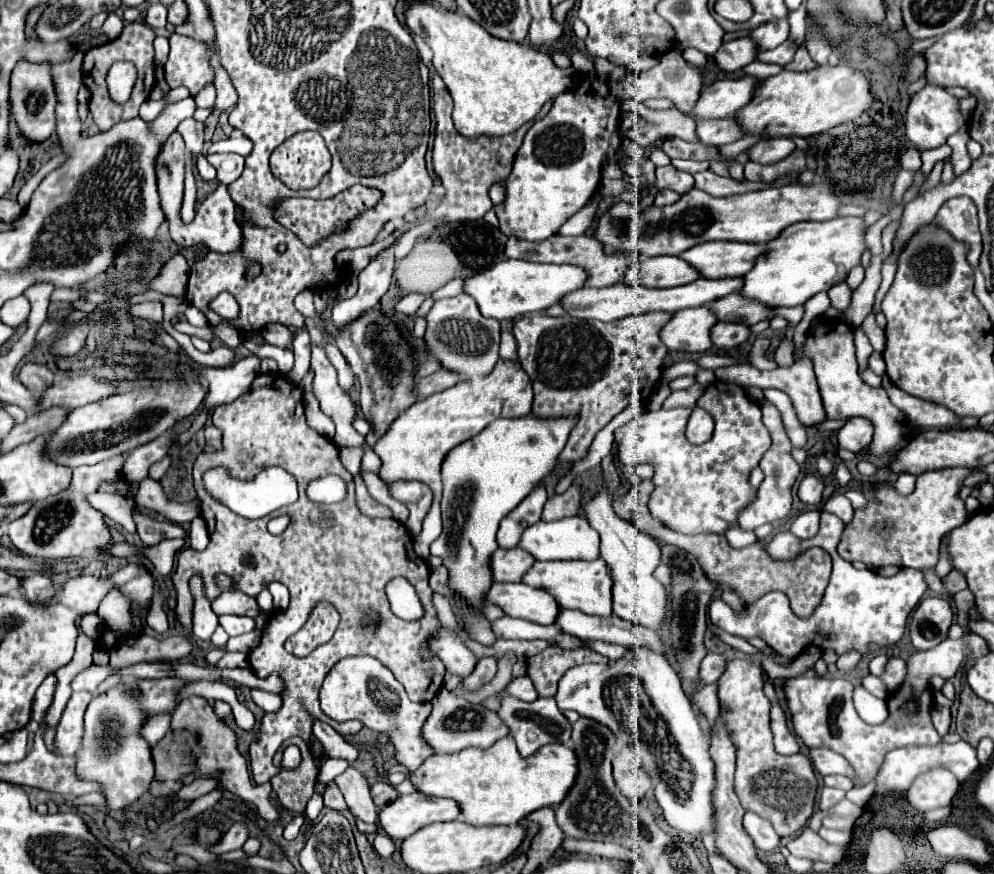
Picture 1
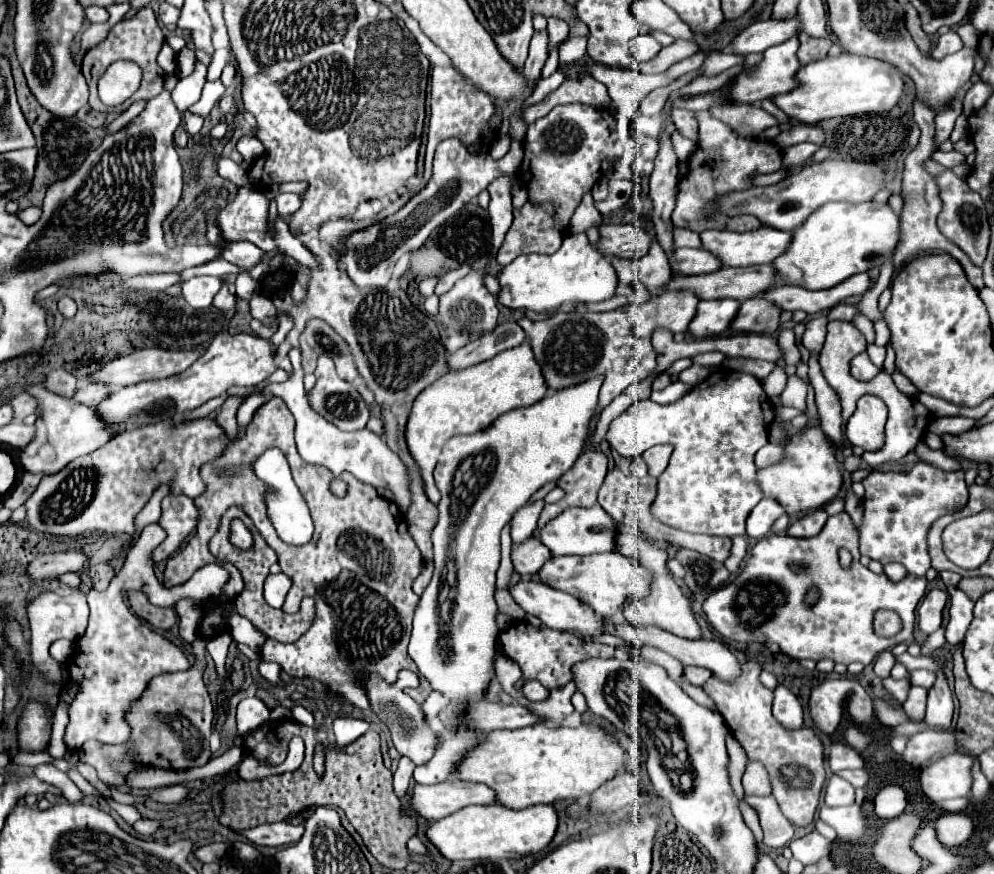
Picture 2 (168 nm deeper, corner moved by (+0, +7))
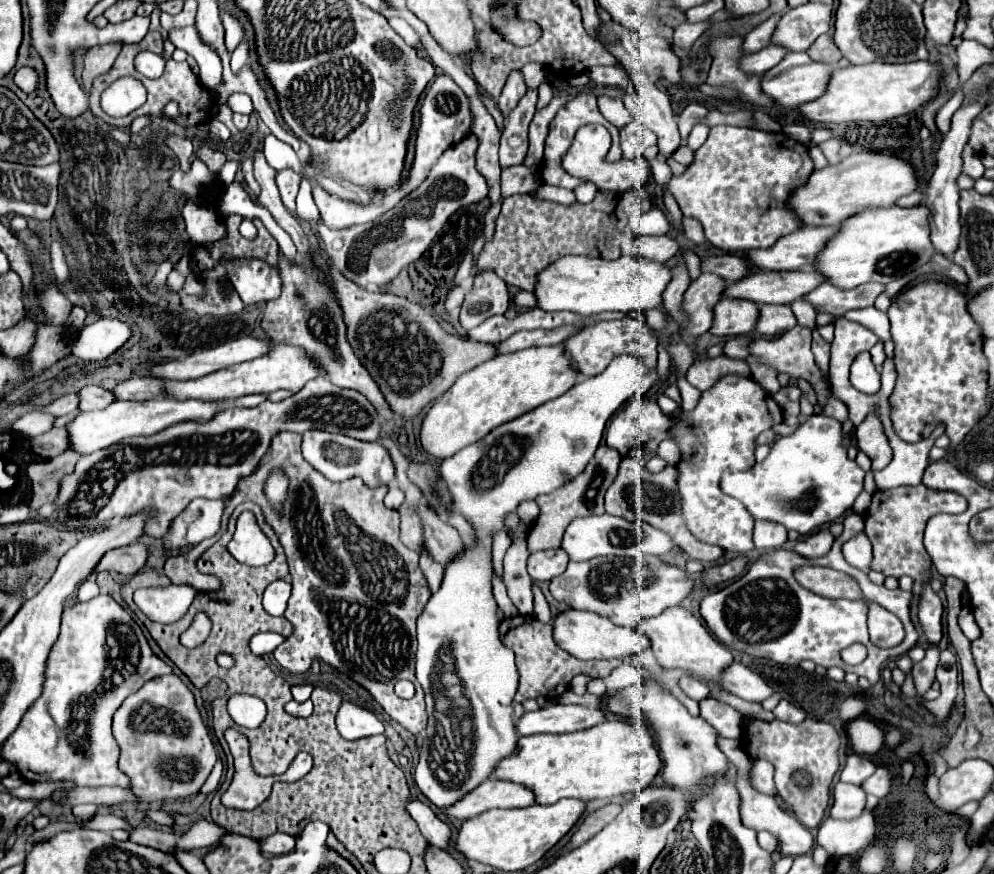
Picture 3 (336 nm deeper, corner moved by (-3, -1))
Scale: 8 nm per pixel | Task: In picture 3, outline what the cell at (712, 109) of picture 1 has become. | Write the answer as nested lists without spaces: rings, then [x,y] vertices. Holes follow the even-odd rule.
[[[788,52],[788,56],[784,56],[784,60],[778,66],[774,66],[770,72],[764,74],[762,90],[784,108],[798,108],[800,104],[812,102],[826,92],[834,68],[836,68],[834,64],[814,62],[806,52]]]

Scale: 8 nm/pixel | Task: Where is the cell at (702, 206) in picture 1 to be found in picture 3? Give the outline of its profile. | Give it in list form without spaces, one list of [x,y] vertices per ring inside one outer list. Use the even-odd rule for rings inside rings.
[[[858,150],[836,166],[814,170],[808,184],[796,190],[788,206],[806,226],[838,226],[848,220],[848,216],[854,216],[864,208],[892,206],[898,198],[912,194],[914,190],[918,190],[918,178],[914,166],[908,160],[900,156]]]

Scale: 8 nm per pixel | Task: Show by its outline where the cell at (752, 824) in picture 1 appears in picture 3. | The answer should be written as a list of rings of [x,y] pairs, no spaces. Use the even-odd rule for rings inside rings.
[[[720,736],[720,750],[726,754],[726,758],[730,762],[736,764],[738,768],[738,792],[740,792],[740,814],[742,814],[742,820],[748,828],[754,828],[754,830],[768,830],[772,832],[778,842],[780,842],[780,852],[784,856],[800,856],[800,854],[808,854],[812,848],[814,848],[814,836],[810,834],[808,828],[804,828],[792,814],[788,814],[786,810],[780,808],[778,800],[774,796],[766,796],[762,792],[756,792],[750,782],[748,782],[748,754],[740,748],[738,740],[730,740],[730,738],[722,738]]]

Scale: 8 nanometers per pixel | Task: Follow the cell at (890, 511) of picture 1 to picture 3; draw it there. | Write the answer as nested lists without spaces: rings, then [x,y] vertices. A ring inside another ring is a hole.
[[[924,484],[918,486],[900,486],[892,490],[878,490],[872,496],[872,504],[866,512],[866,536],[874,548],[872,570],[882,572],[884,576],[909,576],[917,583],[917,593],[922,591],[926,574],[931,570],[932,562],[924,544],[924,526],[930,516],[946,512],[946,514],[962,514],[966,510],[966,498],[956,492],[938,492],[930,490]]]

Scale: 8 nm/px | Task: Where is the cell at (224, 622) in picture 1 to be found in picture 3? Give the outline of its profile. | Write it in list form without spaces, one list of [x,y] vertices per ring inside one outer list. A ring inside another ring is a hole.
[[[266,632],[266,634],[256,634],[250,640],[250,648],[254,654],[258,656],[266,656],[270,652],[274,652],[286,638],[282,634],[274,634],[274,632]]]

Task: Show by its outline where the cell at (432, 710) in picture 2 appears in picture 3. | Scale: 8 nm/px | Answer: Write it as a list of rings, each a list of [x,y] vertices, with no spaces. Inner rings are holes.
[[[412,800],[408,802],[408,812],[410,816],[416,820],[420,832],[426,836],[426,840],[432,844],[432,846],[438,846],[442,850],[448,850],[450,846],[450,836],[452,836],[452,830],[446,822],[438,820],[436,814],[430,810],[430,806],[424,806],[422,802],[418,800]]]

